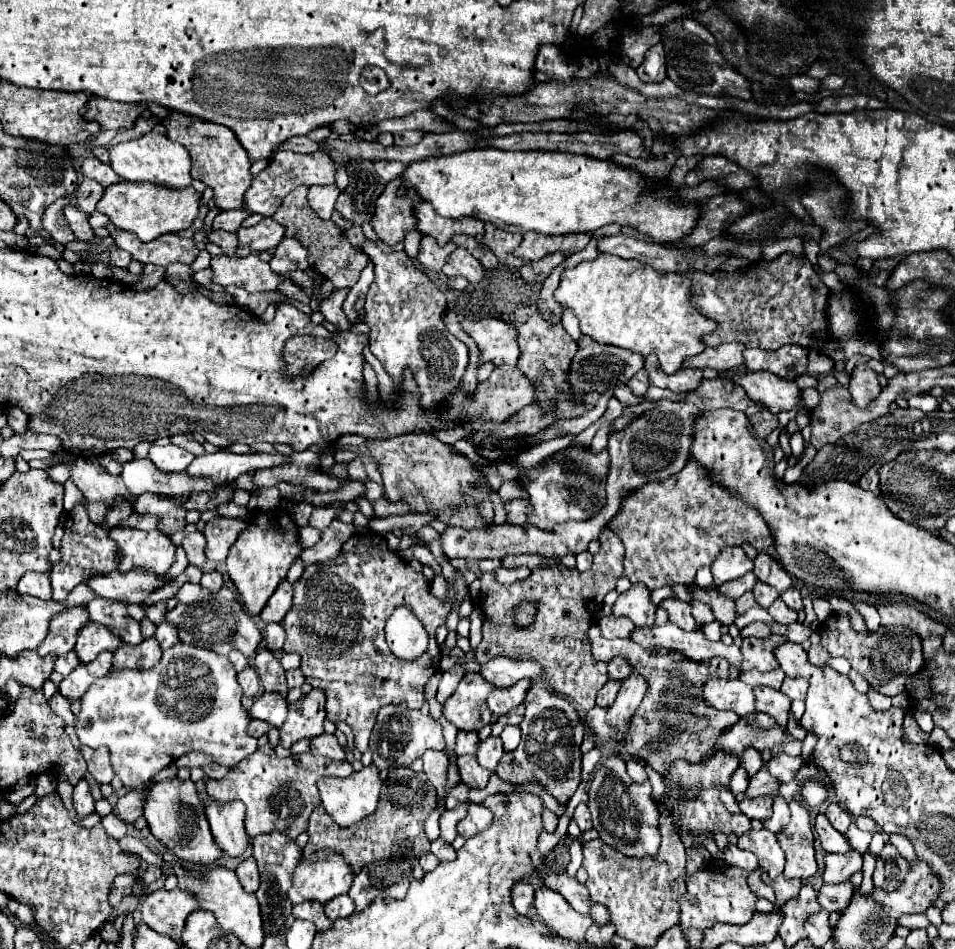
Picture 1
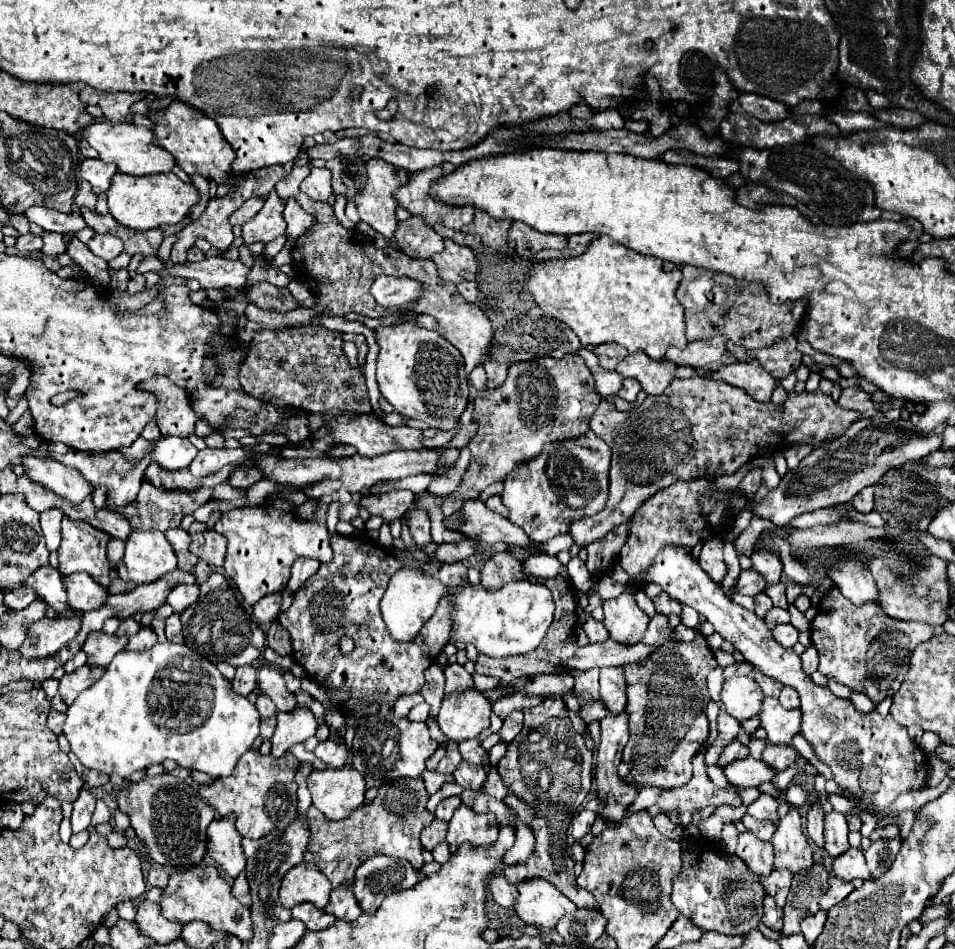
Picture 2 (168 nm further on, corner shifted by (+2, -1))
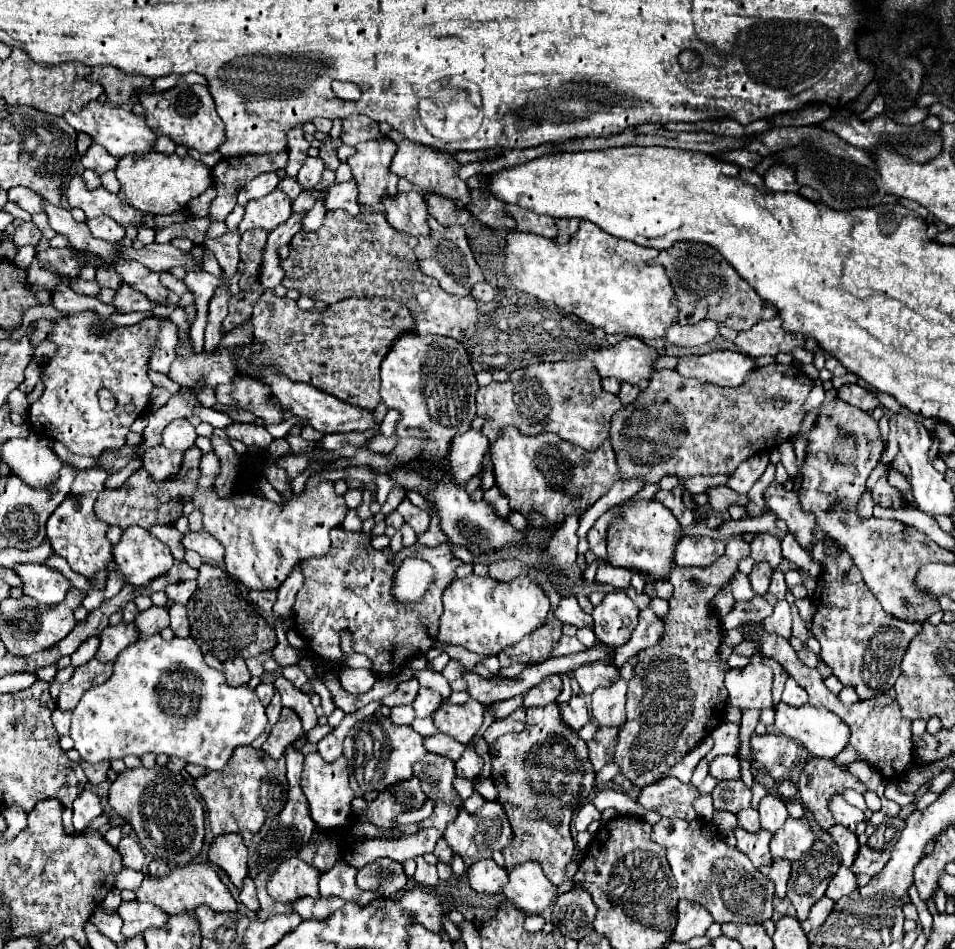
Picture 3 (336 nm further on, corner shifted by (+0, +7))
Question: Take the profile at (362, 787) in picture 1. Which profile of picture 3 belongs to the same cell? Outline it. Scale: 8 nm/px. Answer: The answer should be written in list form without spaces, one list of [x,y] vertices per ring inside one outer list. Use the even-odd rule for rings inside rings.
[[[318,752],[308,754],[304,758],[304,772],[302,772],[302,790],[308,798],[310,804],[310,814],[314,818],[316,824],[320,824],[322,828],[338,828],[344,826],[350,818],[350,802],[354,798],[354,792],[350,788],[350,778],[348,778],[348,764],[346,758],[342,756],[336,762],[324,762],[324,758],[320,758]]]

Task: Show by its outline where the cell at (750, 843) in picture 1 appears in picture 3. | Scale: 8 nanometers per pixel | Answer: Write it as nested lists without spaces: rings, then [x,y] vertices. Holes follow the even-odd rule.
[[[736,828],[734,834],[736,834],[736,840],[738,840],[736,846],[738,846],[740,850],[744,850],[744,854],[752,860],[752,864],[754,864],[756,868],[766,866],[766,864],[772,864],[772,856],[770,856],[770,850],[768,850],[772,832],[760,830],[760,832],[752,834],[752,832],[748,832],[748,830]]]

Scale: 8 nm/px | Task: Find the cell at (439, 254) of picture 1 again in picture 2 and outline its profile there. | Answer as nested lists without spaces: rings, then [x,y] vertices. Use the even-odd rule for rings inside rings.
[[[410,216],[394,230],[394,242],[412,258],[430,258],[442,250],[442,238],[420,216]]]

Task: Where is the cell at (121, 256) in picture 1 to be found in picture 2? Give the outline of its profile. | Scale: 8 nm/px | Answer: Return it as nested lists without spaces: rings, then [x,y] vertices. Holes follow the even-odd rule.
[[[96,234],[86,246],[90,248],[90,252],[94,252],[96,256],[100,256],[106,262],[110,262],[112,258],[116,258],[122,252],[122,240],[114,234]]]

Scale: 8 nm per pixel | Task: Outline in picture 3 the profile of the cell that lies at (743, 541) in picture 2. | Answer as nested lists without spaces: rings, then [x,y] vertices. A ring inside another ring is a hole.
[[[732,538],[726,544],[726,552],[712,566],[678,567],[670,576],[674,596],[670,598],[669,613],[660,616],[666,630],[658,646],[638,652],[634,676],[628,682],[626,724],[620,728],[614,752],[614,762],[622,768],[622,774],[640,788],[656,782],[678,764],[724,718],[728,698],[724,679],[729,666],[719,658],[722,626],[710,608],[710,600],[730,582],[738,572],[738,562],[748,554],[750,544],[742,538]]]

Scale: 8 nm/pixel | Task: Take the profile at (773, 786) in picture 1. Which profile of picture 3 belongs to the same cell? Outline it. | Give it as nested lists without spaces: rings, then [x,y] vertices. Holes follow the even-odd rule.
[[[664,778],[646,788],[642,788],[638,802],[646,810],[660,812],[664,818],[682,818],[686,822],[696,820],[694,800],[700,796],[698,788],[692,784],[684,784],[678,778]]]

